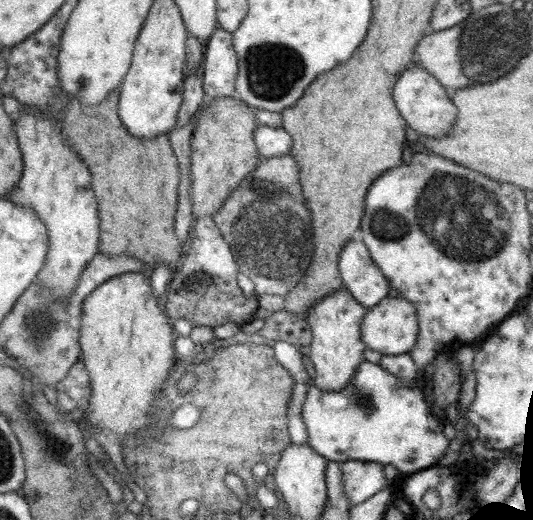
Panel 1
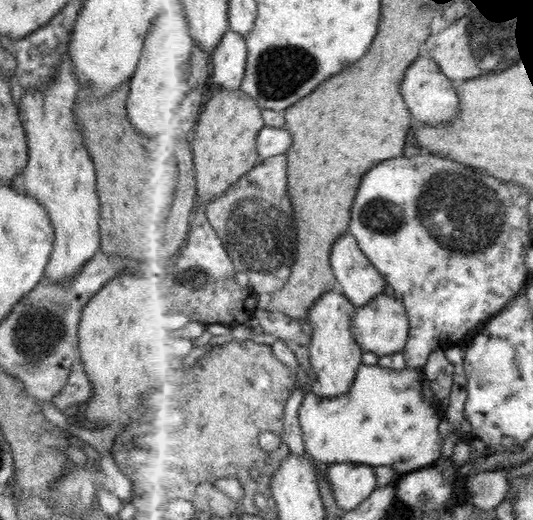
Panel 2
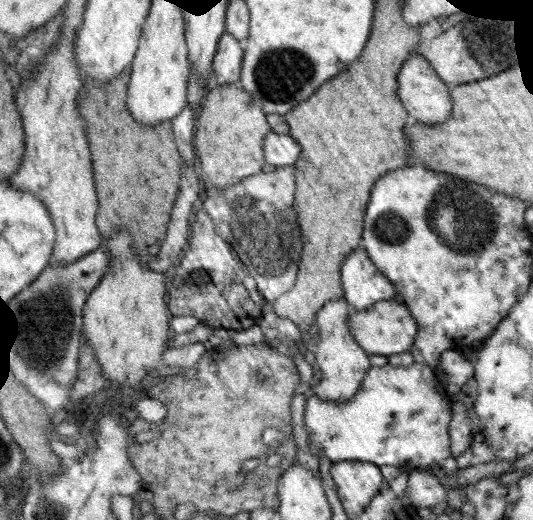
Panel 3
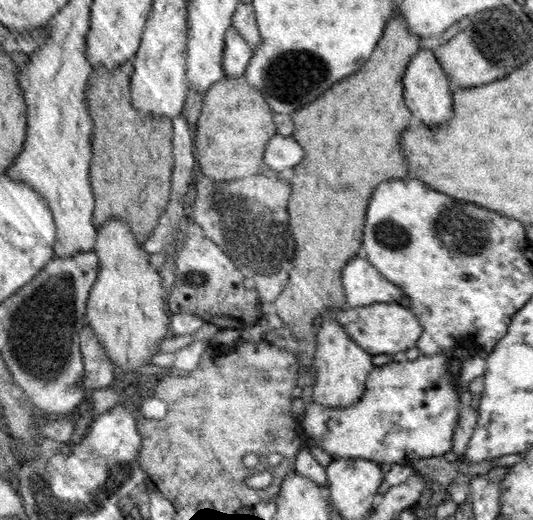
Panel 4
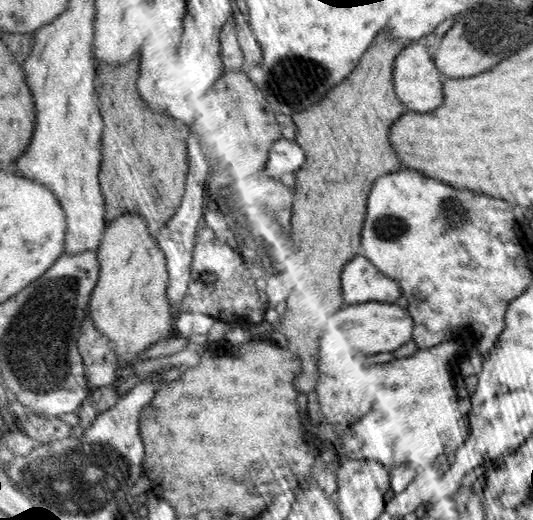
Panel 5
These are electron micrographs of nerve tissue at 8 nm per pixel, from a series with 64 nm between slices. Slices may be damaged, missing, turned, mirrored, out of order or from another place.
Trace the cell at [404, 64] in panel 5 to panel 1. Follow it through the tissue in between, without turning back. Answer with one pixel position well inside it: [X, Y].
[423, 103]

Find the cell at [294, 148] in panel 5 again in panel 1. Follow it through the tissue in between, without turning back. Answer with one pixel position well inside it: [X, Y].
[271, 142]

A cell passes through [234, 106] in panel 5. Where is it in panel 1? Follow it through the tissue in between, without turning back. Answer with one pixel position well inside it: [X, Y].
[223, 151]

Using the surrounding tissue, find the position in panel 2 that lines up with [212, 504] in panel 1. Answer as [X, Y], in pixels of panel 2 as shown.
[208, 507]

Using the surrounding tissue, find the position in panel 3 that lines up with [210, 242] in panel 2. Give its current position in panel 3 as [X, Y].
[215, 243]

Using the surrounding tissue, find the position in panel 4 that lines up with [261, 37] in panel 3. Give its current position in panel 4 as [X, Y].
[267, 34]

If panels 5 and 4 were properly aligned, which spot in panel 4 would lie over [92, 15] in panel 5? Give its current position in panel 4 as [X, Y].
[93, 8]

